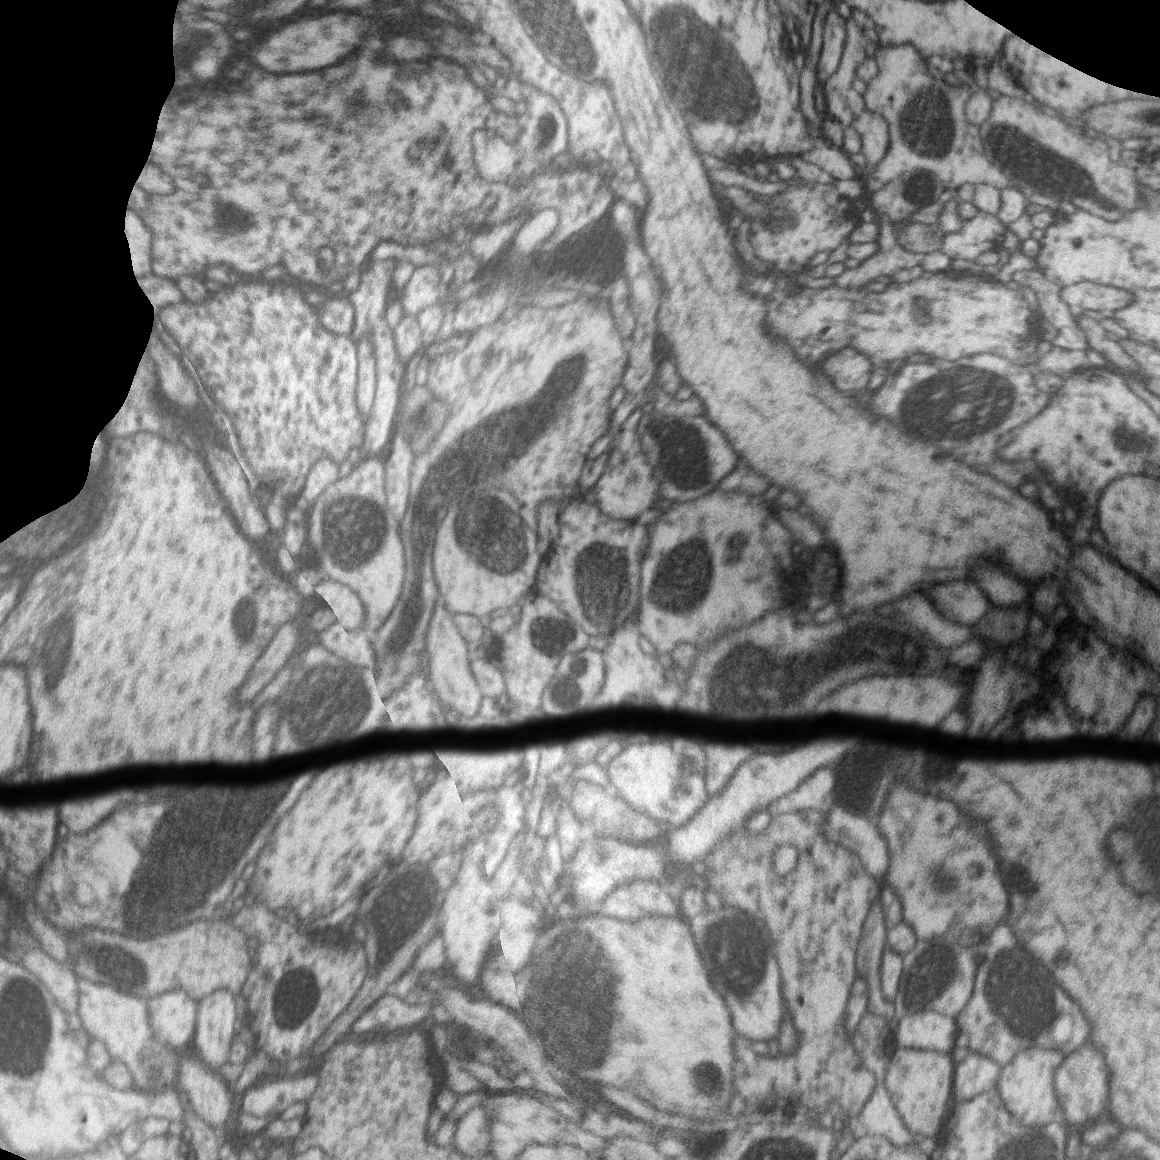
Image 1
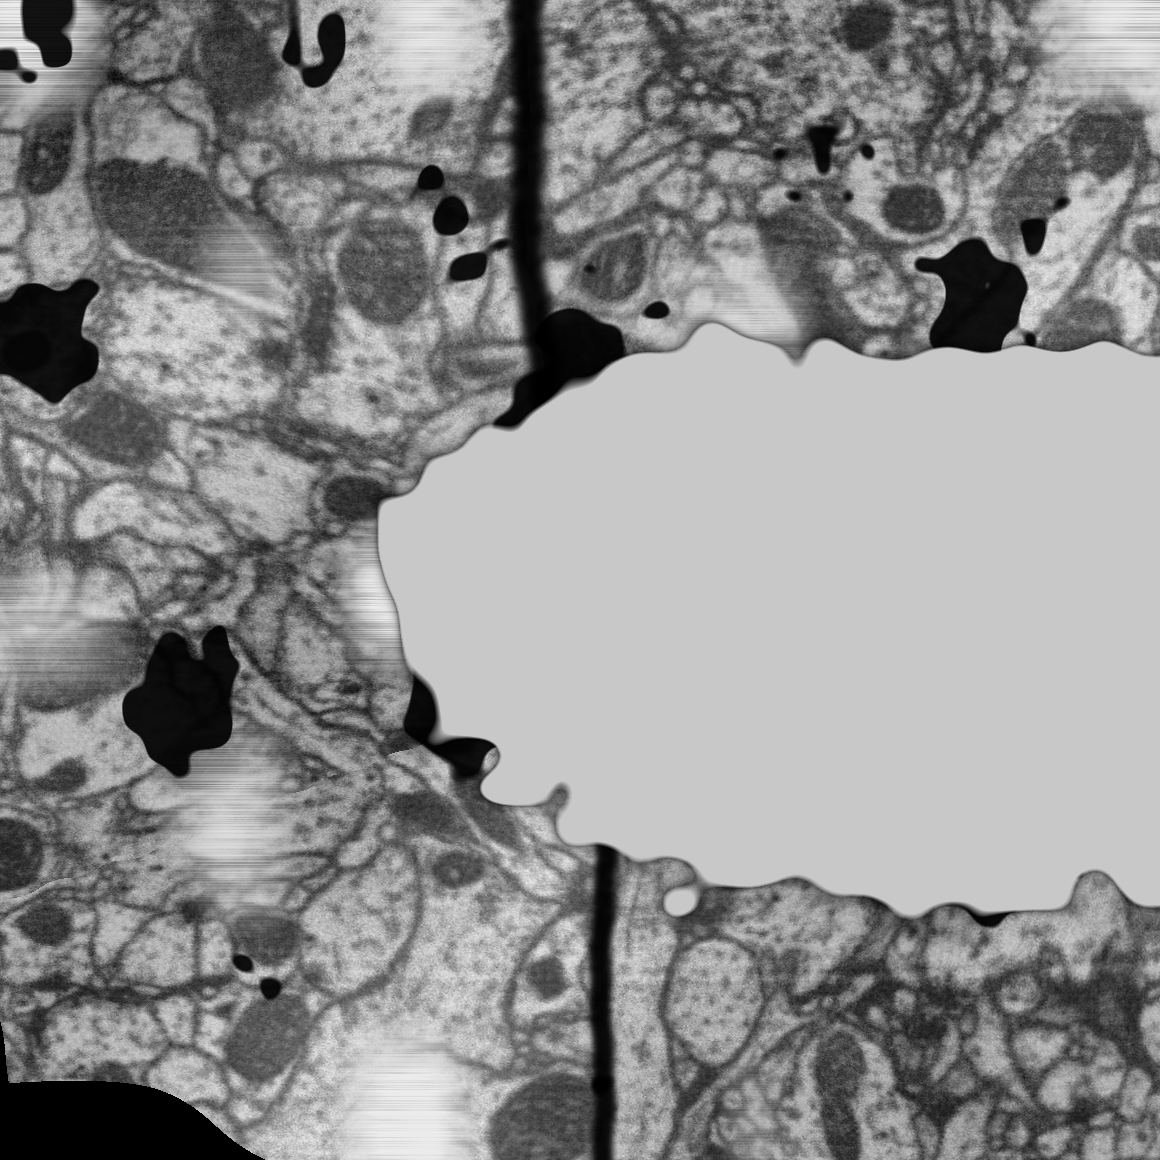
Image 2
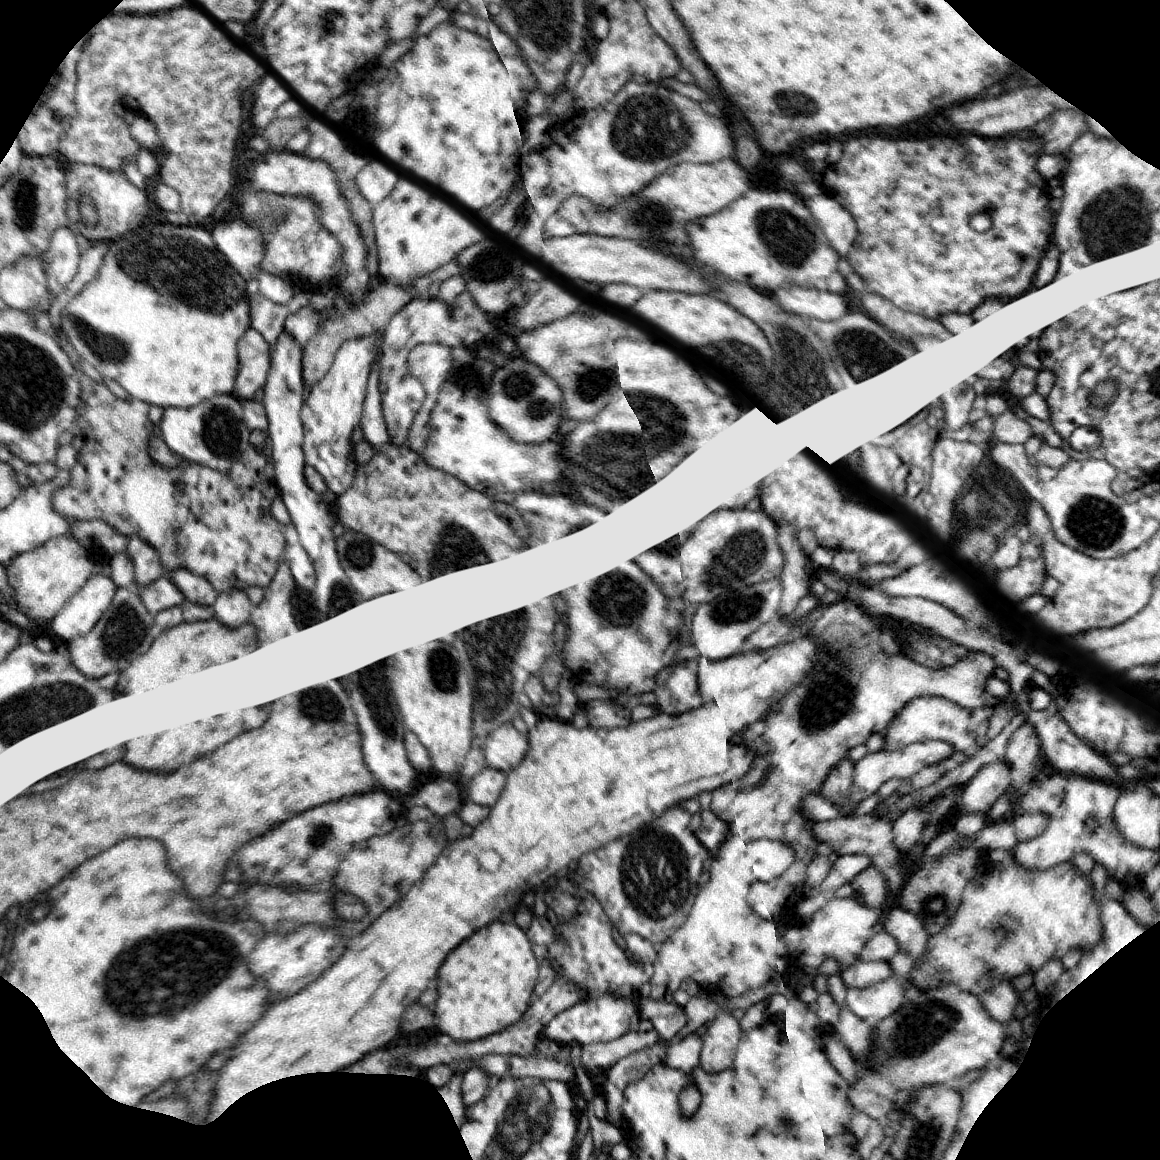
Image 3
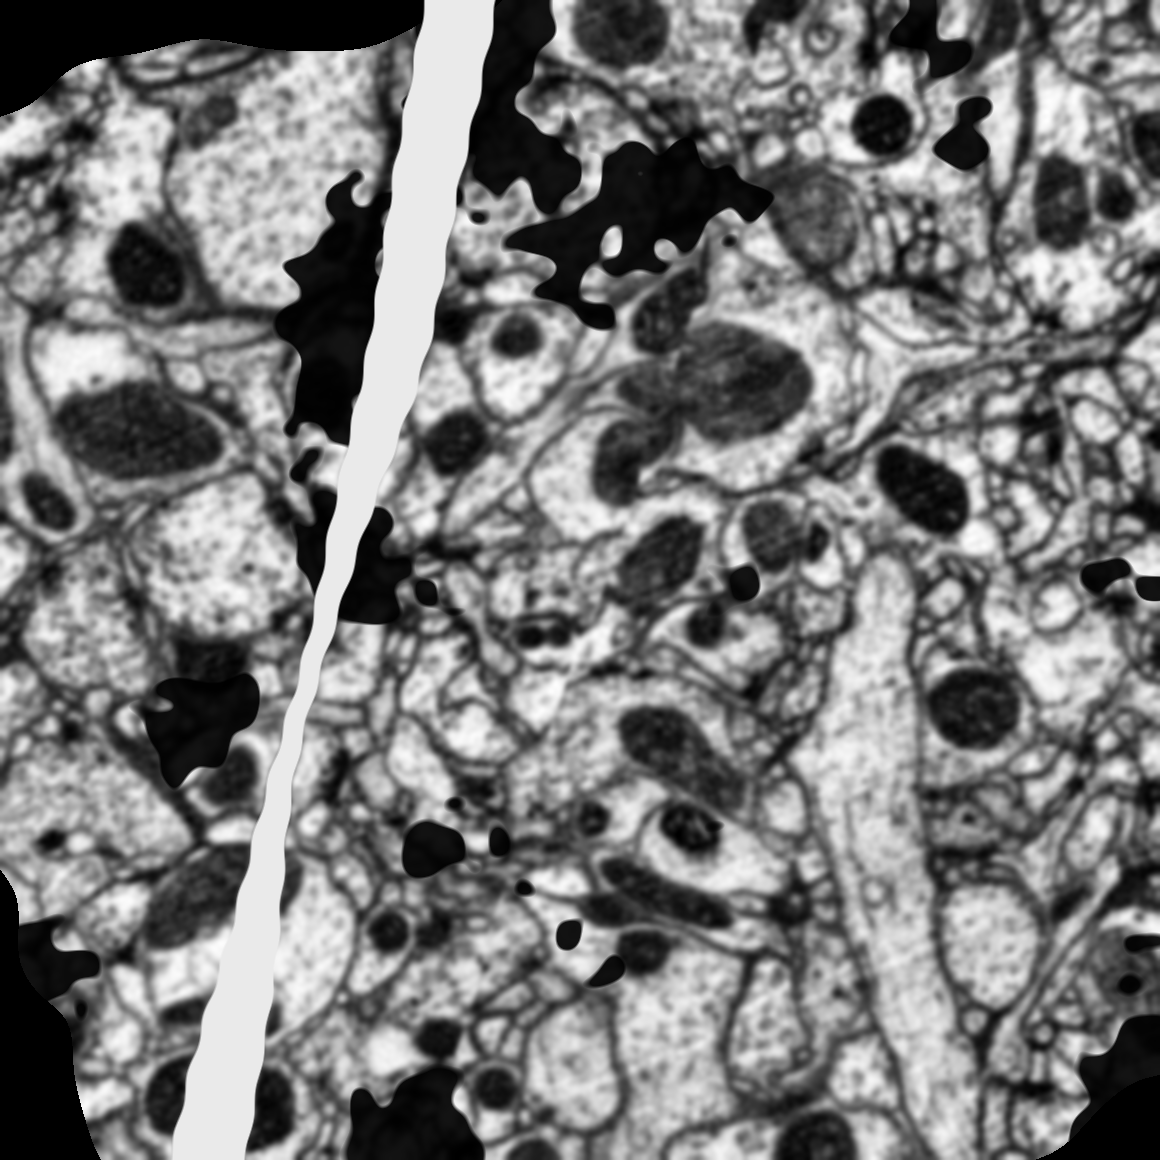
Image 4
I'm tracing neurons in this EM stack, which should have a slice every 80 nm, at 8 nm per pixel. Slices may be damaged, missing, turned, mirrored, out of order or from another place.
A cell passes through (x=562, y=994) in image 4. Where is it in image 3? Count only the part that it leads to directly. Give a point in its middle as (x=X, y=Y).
(x=234, y=609)

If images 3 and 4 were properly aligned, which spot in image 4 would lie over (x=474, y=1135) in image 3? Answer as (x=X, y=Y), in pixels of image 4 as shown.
(x=1109, y=1030)

